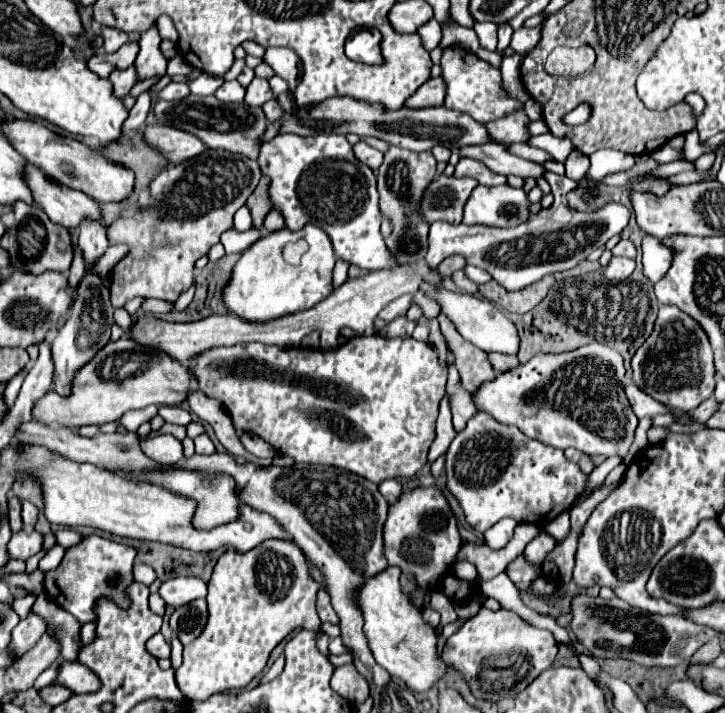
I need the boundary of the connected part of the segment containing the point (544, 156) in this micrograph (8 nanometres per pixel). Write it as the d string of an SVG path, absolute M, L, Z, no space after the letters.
M514 144L508 148L512 154L520 156L520 158L526 158L526 160L532 160L532 162L538 162L538 164L544 164L548 160L554 160L548 152L540 150L540 148L534 148L534 146L528 146L528 144Z

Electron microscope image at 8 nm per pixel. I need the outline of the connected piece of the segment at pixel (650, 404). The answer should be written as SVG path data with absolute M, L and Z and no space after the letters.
M626 384L624 390L626 390L626 396L632 404L632 410L638 418L654 418L656 414L670 412L668 406L664 406L662 402L656 402L654 398L648 398L648 394L644 394L636 384Z

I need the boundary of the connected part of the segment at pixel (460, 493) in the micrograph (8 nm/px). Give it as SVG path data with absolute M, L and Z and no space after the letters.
M470 418L466 428L452 440L446 452L446 488L458 500L466 522L476 532L486 532L502 518L514 518L520 524L528 522L536 526L546 526L558 514L572 508L576 498L584 492L584 486L586 474L582 474L576 464L568 462L562 450L532 440L514 426L498 426L494 418Z

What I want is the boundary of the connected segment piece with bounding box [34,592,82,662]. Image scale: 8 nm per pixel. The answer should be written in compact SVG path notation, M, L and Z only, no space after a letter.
M40 594L36 598L34 604L34 612L40 614L48 626L52 626L56 630L56 636L62 644L62 658L64 660L76 660L76 654L80 652L80 622L76 622L76 618L72 618L72 614L64 612L60 606L56 606L56 602L52 602L52 598L48 598L48 594Z

